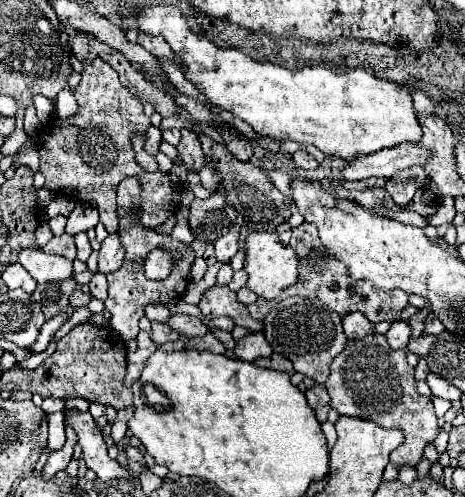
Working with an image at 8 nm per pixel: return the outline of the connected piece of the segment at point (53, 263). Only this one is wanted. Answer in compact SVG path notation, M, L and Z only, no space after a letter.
M23 248L19 252L21 266L35 278L35 282L61 282L71 276L73 262L65 256L45 254L41 248Z

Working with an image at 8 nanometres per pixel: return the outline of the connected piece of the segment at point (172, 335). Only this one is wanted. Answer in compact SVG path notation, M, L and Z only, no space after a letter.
M151 322L151 326L153 326L151 338L153 338L153 342L159 344L159 346L165 344L165 342L175 342L175 340L179 338L179 332L173 330L173 328L169 328L169 326L163 324L163 322Z

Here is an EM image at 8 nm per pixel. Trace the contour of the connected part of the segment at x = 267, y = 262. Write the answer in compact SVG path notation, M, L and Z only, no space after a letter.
M251 232L245 242L245 270L249 274L247 286L261 298L273 300L287 286L293 286L299 278L297 252L279 240L277 232Z

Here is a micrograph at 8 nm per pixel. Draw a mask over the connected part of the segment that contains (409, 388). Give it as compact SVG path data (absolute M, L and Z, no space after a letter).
M367 334L363 340L347 340L343 352L333 358L325 382L331 408L341 416L373 420L379 426L399 428L403 432L405 444L391 452L391 464L395 466L415 466L423 456L423 448L439 434L433 404L417 392L417 382L413 378L415 370L407 364L405 354L403 348L391 350L385 334Z

